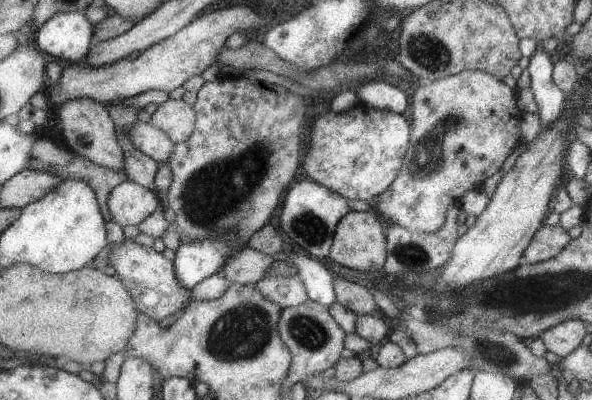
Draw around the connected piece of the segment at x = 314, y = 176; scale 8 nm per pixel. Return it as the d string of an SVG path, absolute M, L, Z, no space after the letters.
M358 102L356 106L343 114L325 114L315 120L313 138L309 152L305 152L305 172L314 182L340 193L348 200L375 201L385 193L396 180L404 164L404 157L409 150L409 122L403 115L391 114L388 111L379 111L364 106Z

